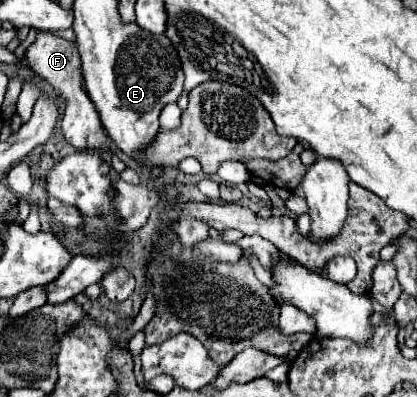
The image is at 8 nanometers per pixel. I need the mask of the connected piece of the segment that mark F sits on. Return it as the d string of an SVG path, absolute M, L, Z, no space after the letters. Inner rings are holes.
M38 32L36 40L28 46L24 52L26 60L30 62L30 68L50 82L54 90L58 92L58 98L64 102L64 116L60 128L64 130L66 140L76 148L76 150L88 150L88 148L106 148L106 132L102 130L102 122L98 118L98 112L88 98L88 94L82 90L82 60L76 42L68 42L60 38L54 32Z

